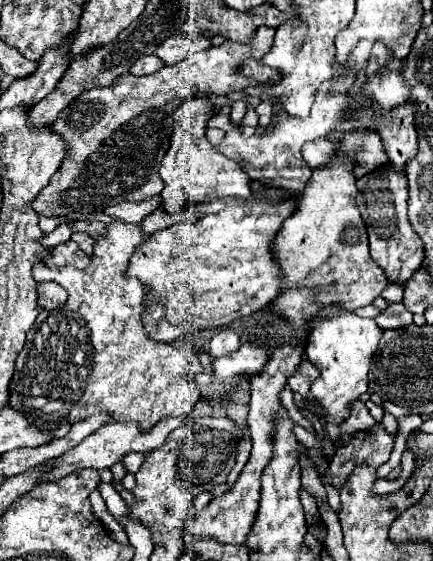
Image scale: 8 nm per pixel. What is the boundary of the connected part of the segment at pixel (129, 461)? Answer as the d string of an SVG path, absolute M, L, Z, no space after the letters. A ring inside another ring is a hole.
M130 452L122 459L122 463L128 469L128 473L136 473L142 467L142 463L144 463L144 453Z

